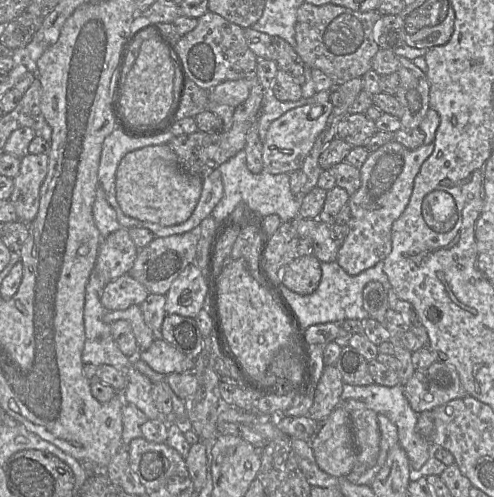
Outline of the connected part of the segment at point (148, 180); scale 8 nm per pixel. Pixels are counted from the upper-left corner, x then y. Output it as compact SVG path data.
M168 144L146 146L127 153L116 170L116 199L129 217L173 226L184 223L192 215L201 195L200 178L185 173Z

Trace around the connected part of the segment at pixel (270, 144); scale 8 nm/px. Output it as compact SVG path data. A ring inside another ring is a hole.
M320 91L307 99L307 103L287 111L274 120L263 142L262 162L265 171L271 174L291 173L301 169L304 160L313 148L317 138L325 129L333 105L330 91Z

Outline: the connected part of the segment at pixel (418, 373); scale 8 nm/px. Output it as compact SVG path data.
M439 359L426 369L415 370L402 388L411 408L417 414L468 395L457 370Z

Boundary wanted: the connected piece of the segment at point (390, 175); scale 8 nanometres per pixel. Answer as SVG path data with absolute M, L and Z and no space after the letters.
M429 109L419 125L425 134L424 143L417 149L407 149L394 139L369 154L360 168L361 185L349 197L351 217L348 235L338 249L337 263L350 276L360 274L376 265L390 254L392 249L392 225L406 209L413 191L414 180L424 161L435 147L439 114Z

